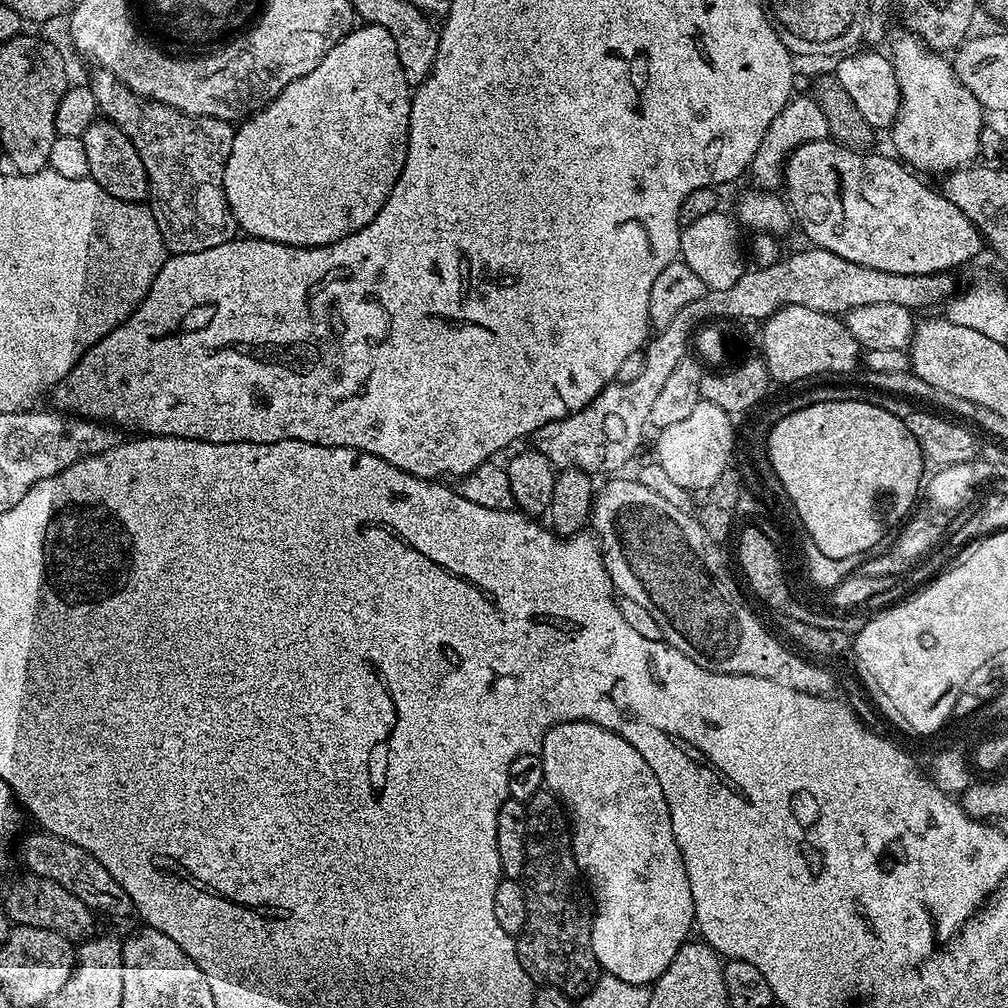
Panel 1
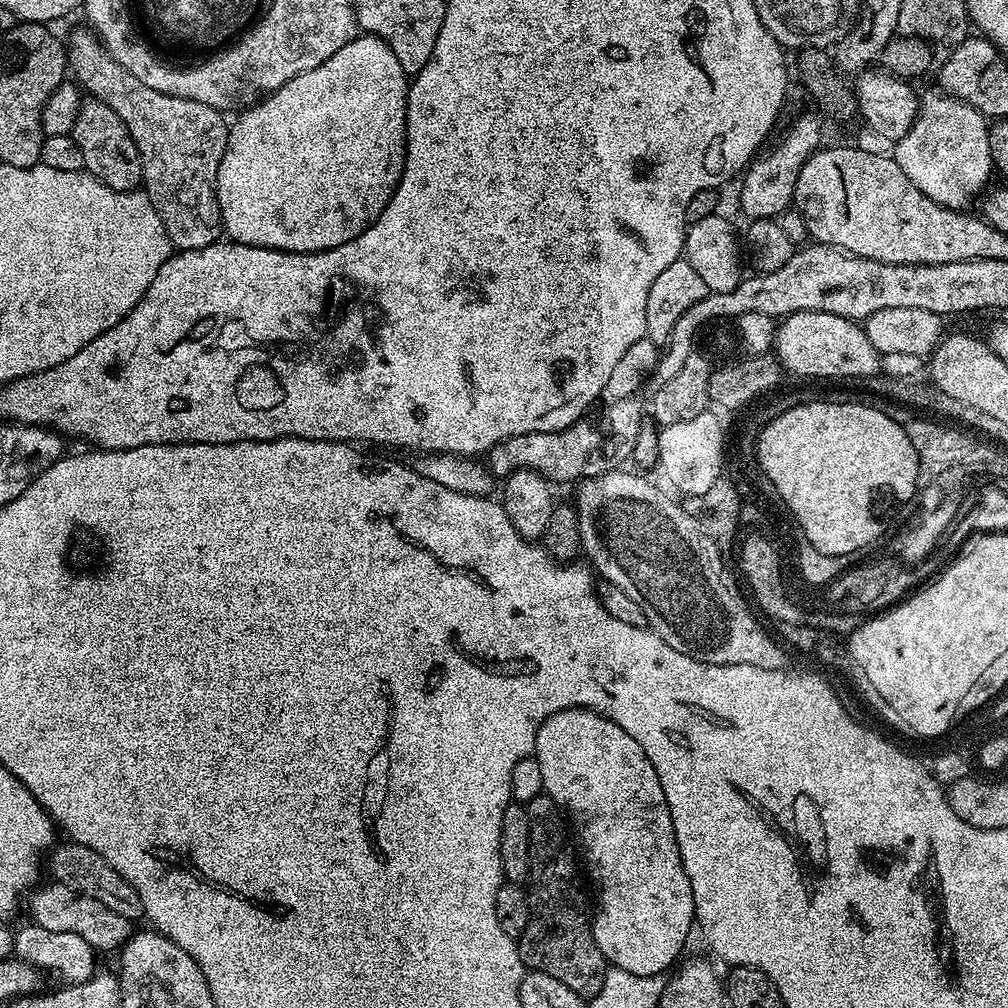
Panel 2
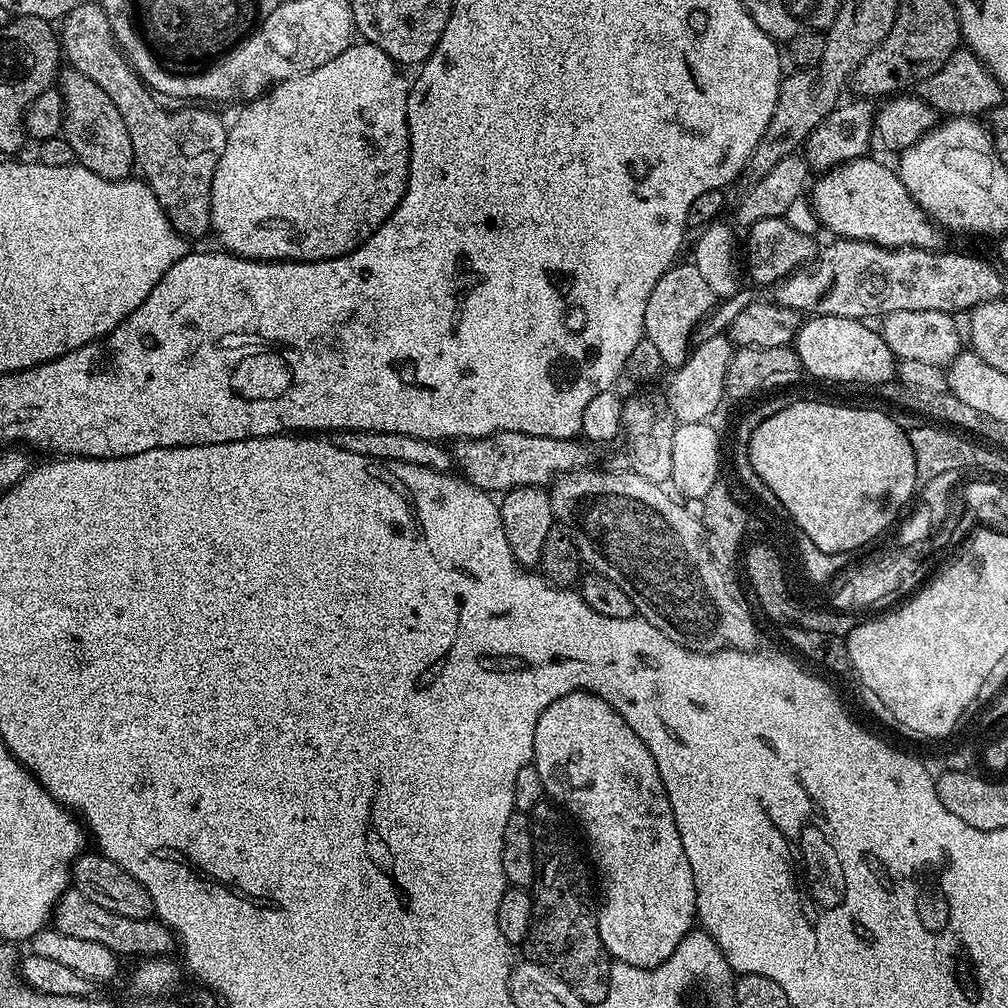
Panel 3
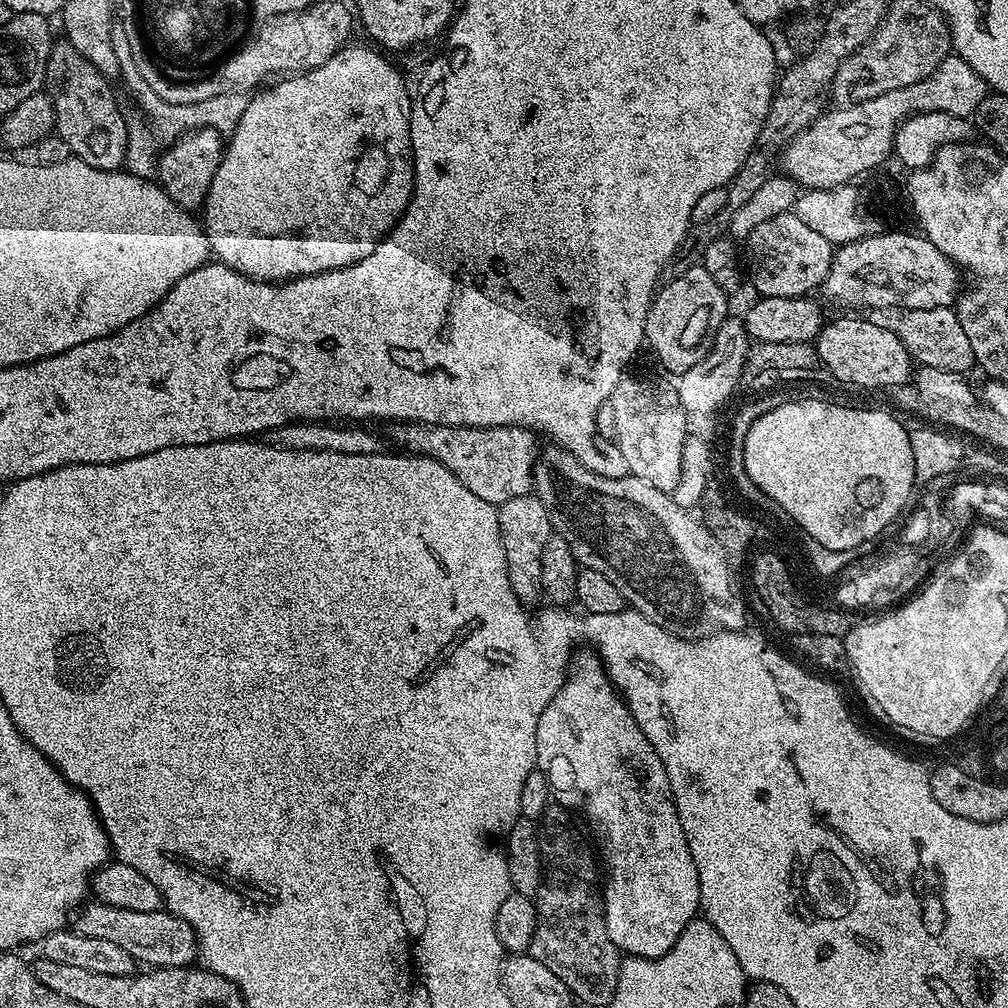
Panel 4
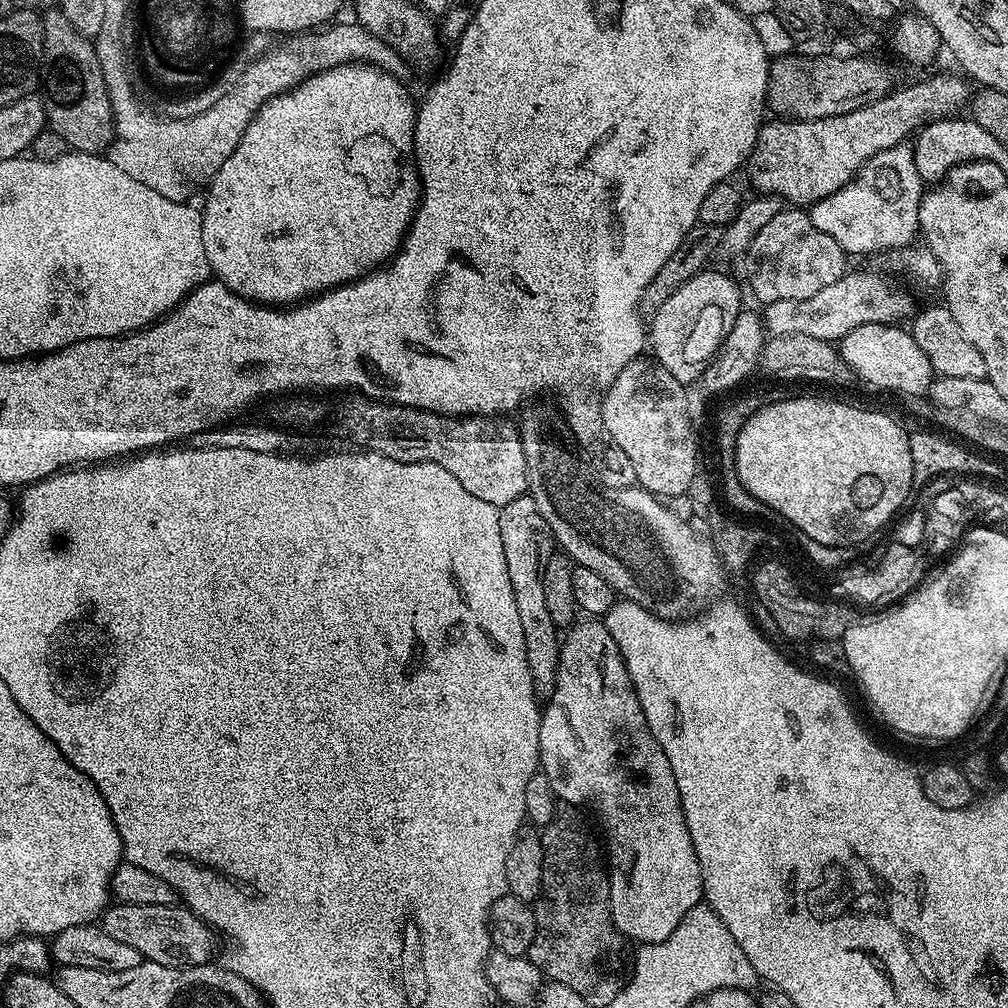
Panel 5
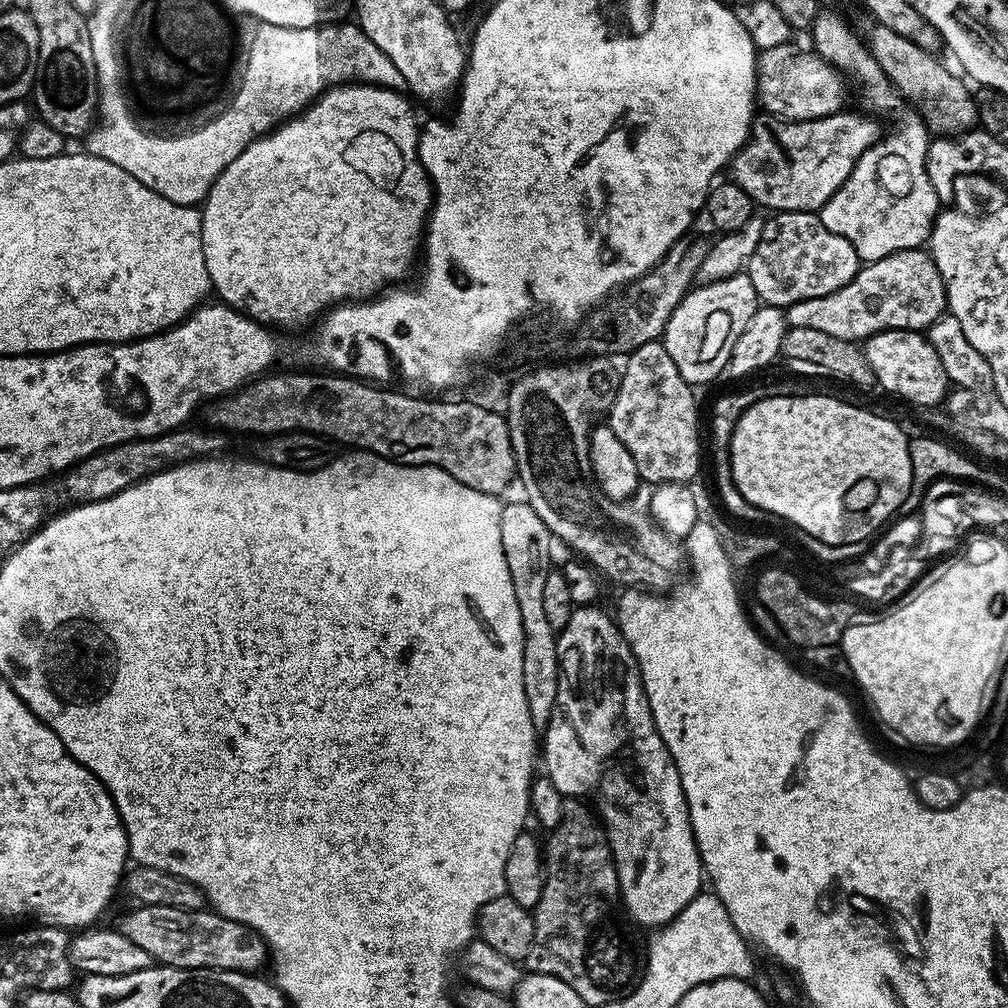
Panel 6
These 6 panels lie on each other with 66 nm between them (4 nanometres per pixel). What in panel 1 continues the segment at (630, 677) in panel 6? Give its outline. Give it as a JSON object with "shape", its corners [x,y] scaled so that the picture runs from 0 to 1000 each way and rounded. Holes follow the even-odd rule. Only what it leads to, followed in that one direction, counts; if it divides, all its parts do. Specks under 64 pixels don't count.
{"shape":[[[563,714],[561,718],[551,718],[542,728],[534,749],[540,765],[540,782],[549,786],[552,793],[560,799],[567,826],[567,849],[571,852],[571,860],[575,862],[576,870],[585,882],[585,893],[589,898],[587,941],[592,957],[602,967],[615,970],[617,974],[646,978],[661,962],[661,958],[665,958],[665,954],[669,954],[669,946],[673,946],[673,942],[684,932],[683,924],[688,924],[690,915],[688,891],[685,887],[685,871],[681,871],[679,852],[673,843],[673,835],[669,831],[665,804],[661,800],[661,788],[657,788],[657,780],[653,780],[653,772],[649,772],[649,764],[645,764],[641,752],[637,752],[637,748],[633,748],[633,744],[629,744],[629,740],[625,740],[625,736],[621,736],[621,732],[601,724],[596,718],[586,718],[584,714]]]}

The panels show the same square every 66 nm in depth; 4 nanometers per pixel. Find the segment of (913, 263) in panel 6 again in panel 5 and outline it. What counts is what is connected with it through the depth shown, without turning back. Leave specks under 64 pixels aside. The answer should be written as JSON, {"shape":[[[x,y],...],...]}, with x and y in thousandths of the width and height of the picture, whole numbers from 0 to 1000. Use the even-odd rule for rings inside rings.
{"shape":[[[847,268],[827,280],[827,284],[812,288],[812,292],[804,296],[776,296],[776,300],[761,303],[756,310],[756,321],[762,333],[804,331],[804,335],[832,339],[840,329],[851,323],[889,321],[897,319],[897,316],[900,318],[910,306],[899,287],[888,286],[869,274],[860,274],[857,270]]]}

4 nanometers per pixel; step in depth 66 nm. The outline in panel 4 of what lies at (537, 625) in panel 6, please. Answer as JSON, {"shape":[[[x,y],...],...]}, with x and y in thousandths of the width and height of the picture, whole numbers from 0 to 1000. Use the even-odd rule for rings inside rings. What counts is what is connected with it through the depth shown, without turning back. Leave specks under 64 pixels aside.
{"shape":[[[530,490],[518,494],[506,494],[506,498],[495,501],[494,522],[496,537],[502,554],[502,565],[510,589],[521,601],[537,598],[538,588],[538,542],[542,534],[549,532],[548,519],[542,510],[542,502]]]}

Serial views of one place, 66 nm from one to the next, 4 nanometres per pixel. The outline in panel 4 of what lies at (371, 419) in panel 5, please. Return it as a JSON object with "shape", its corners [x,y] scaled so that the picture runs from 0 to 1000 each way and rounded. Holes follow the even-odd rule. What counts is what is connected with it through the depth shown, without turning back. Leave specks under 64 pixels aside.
{"shape":[[[394,420],[389,429],[394,445],[410,452],[425,452],[434,456],[466,490],[474,490],[478,498],[498,501],[506,494],[518,494],[529,487],[528,468],[534,455],[533,434],[524,425],[514,423],[435,423],[434,421]]]}

